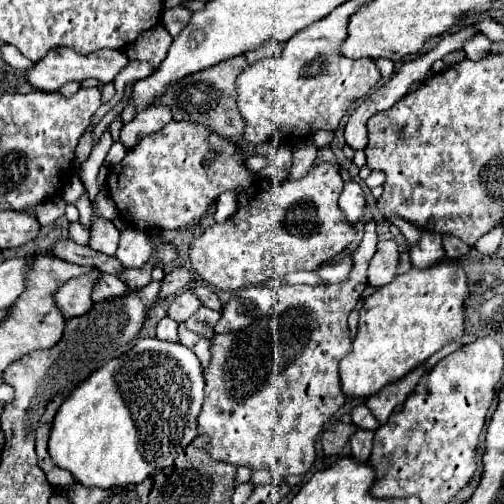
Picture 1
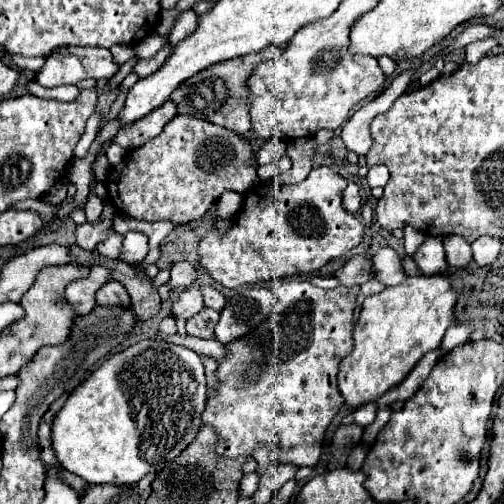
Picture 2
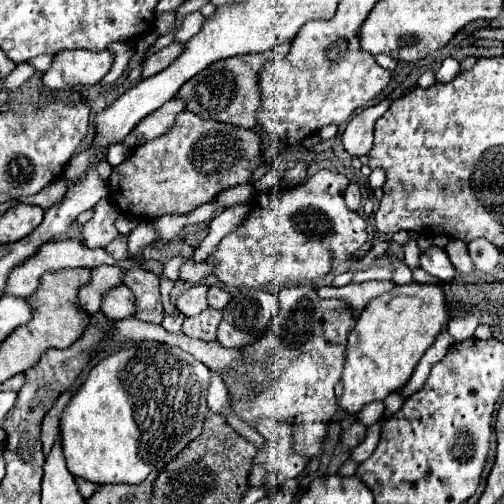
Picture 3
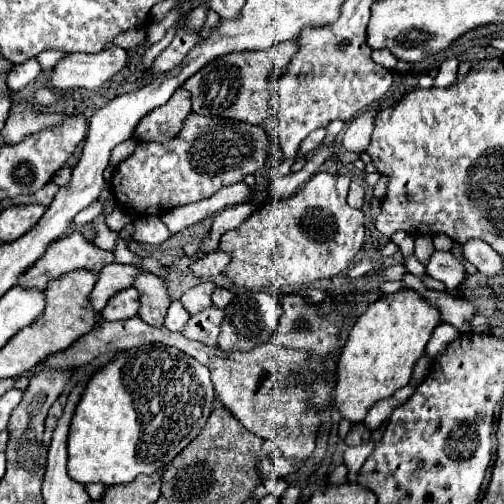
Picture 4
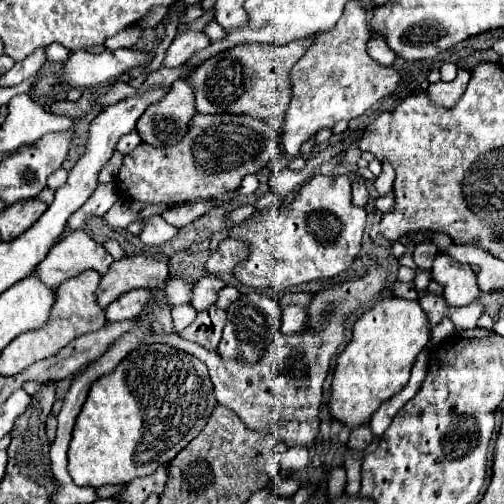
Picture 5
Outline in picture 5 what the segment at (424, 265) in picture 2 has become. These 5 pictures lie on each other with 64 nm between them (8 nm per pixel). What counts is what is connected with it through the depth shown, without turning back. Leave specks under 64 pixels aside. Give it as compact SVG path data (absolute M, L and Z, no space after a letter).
M438 252L432 262L432 278L444 286L444 298L452 306L466 306L476 300L476 274L468 264L458 264L446 252Z

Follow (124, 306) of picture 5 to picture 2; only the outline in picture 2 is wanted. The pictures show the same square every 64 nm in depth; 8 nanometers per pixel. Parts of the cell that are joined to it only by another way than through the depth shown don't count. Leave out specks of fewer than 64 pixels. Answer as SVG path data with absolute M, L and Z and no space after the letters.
M108 280L98 292L96 292L96 302L106 304L106 306L128 306L130 296L126 288L118 280Z

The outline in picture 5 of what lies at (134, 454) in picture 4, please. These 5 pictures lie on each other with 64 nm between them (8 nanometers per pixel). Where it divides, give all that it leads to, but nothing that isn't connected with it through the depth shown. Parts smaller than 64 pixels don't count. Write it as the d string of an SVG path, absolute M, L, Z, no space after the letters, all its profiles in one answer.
M166 344L138 346L112 372L100 376L96 384L90 386L68 448L68 472L74 484L96 488L106 484L128 484L134 478L150 476L200 434L214 406L216 398L208 378L208 368L204 368L200 360Z

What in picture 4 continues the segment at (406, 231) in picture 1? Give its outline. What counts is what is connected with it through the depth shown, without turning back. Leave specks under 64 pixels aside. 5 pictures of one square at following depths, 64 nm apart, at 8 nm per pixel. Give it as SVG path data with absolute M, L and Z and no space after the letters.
M410 254L410 256L406 256L406 262L404 262L404 266L408 268L408 272L410 272L410 274L414 274L414 276L418 276L418 278L422 278L422 276L426 274L426 270L424 270L424 266L420 264L420 260L416 258L416 254Z

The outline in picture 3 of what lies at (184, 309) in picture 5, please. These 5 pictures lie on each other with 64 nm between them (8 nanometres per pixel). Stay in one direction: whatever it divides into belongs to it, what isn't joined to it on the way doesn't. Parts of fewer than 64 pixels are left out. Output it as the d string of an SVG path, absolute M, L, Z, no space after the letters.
M166 314L164 320L162 320L162 326L168 330L168 332L180 332L182 330L182 322L184 322L184 316L180 314Z

